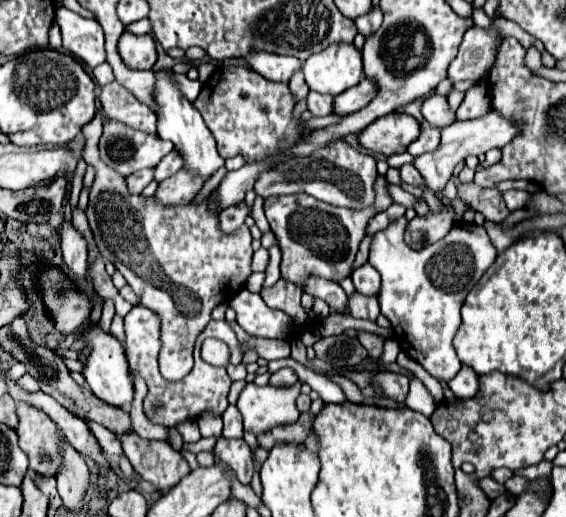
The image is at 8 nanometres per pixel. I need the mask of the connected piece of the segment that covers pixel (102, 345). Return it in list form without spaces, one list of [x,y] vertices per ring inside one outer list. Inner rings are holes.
[[[91,327],[85,333],[85,337],[89,341],[89,351],[85,349],[85,357],[83,357],[83,361],[85,361],[83,375],[87,379],[87,385],[101,401],[105,401],[113,407],[129,407],[135,397],[135,387],[133,387],[133,377],[129,371],[129,363],[127,363],[123,345],[111,333],[97,331],[95,327]]]

